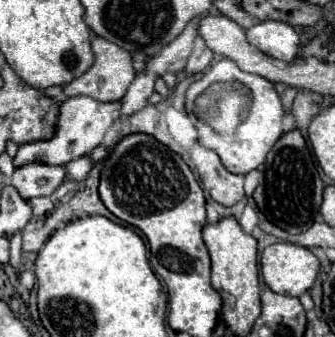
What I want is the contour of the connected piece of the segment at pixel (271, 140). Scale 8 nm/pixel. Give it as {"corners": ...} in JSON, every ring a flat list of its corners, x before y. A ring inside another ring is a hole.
{"corners":[[223,58,223,60,219,60,217,64,213,64,213,66,209,68,209,72,203,74,201,80,197,80,197,82,193,82,193,84,189,86,189,92,187,92,187,114,191,116,193,126,195,126,197,132,199,132,199,144,203,144,205,148,213,148,213,150,219,154,219,158,221,158,221,162,225,164,225,168,227,168,229,172,233,172,233,174,247,174,247,172,259,168,259,166,265,162,267,152,273,148,273,144,275,144,275,142,281,138,281,134,283,134,283,126,281,126,283,104,281,104,281,100,279,100,279,96,277,96,277,92,275,92,275,88,273,88,273,82,265,80,263,76,257,76,257,74,249,74,249,72,239,70,239,66,237,66,233,60,229,60,229,58],[215,82,241,82,241,84,245,84,245,86,251,90,251,94,253,94,249,114,247,114,247,118,237,126,233,140,227,140,225,136,217,134,209,124,203,124,203,122,193,114,193,102,195,102,195,98,197,98,207,86,211,86,211,84,215,84]]}

